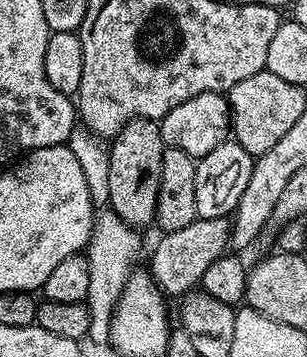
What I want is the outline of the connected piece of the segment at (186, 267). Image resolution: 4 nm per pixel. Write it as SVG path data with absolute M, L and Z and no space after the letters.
M193 220L184 230L176 230L159 235L158 245L150 256L148 271L155 284L162 289L167 297L185 297L201 285L204 270L216 262L216 258L223 255L228 244L228 233L231 221L221 220Z

